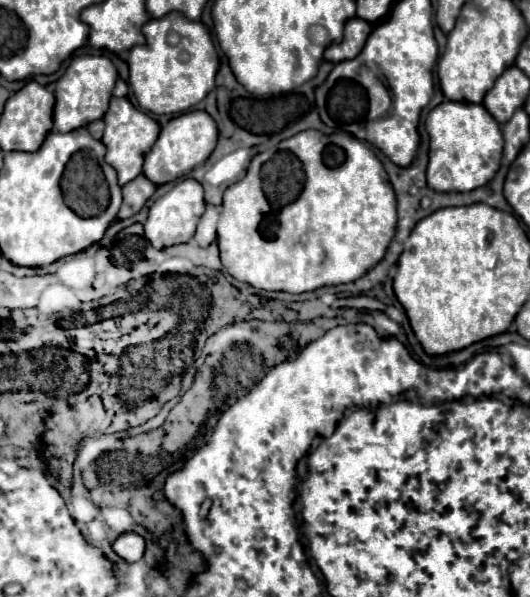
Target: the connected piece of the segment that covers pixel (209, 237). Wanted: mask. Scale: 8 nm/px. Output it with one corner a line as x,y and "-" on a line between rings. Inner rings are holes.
207,205
199,225
197,225
197,233
195,233
195,241
201,247
207,247
215,241
215,229
217,229
217,221
219,221
219,207
215,205

